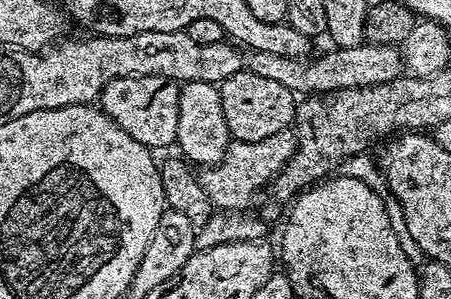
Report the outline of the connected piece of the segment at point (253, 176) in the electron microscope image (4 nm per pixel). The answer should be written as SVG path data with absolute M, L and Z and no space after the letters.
M295 131L279 132L278 134L270 134L270 138L262 138L262 142L242 142L241 140L229 143L226 154L222 158L222 162L218 162L215 166L208 166L199 173L200 184L206 190L206 194L210 198L213 209L223 210L226 212L239 212L249 207L248 203L263 190L264 187L271 185L279 176L288 163L291 162L296 153L297 143Z

